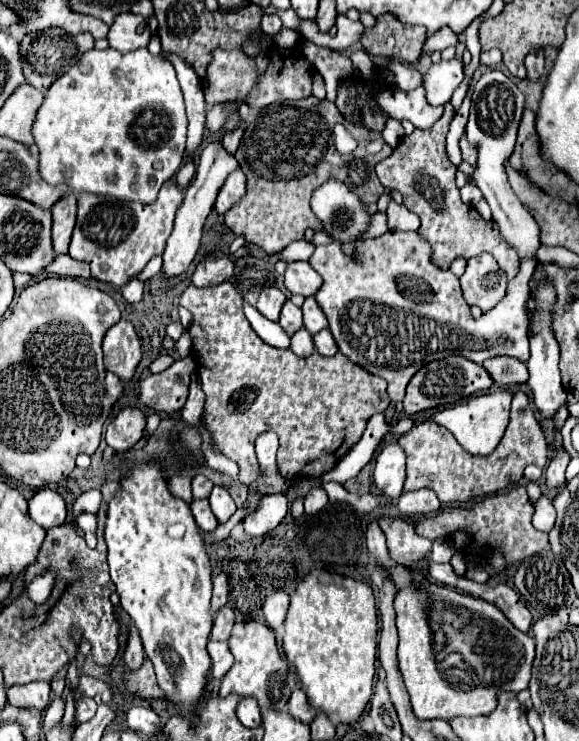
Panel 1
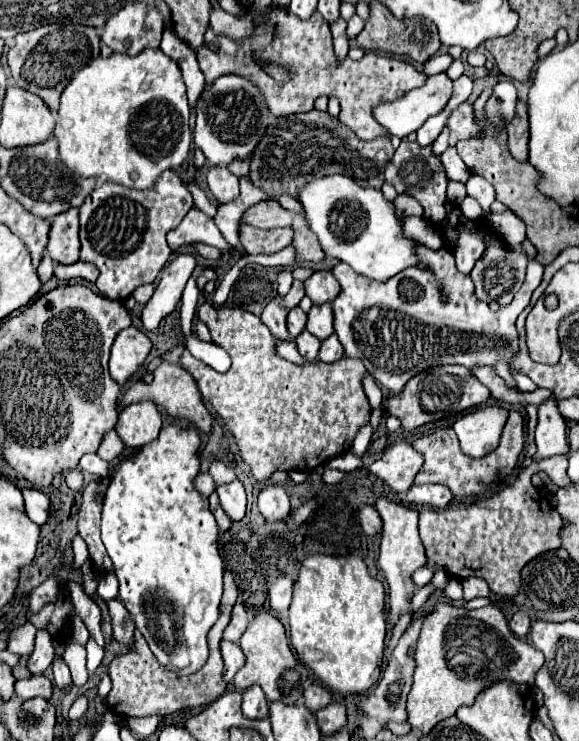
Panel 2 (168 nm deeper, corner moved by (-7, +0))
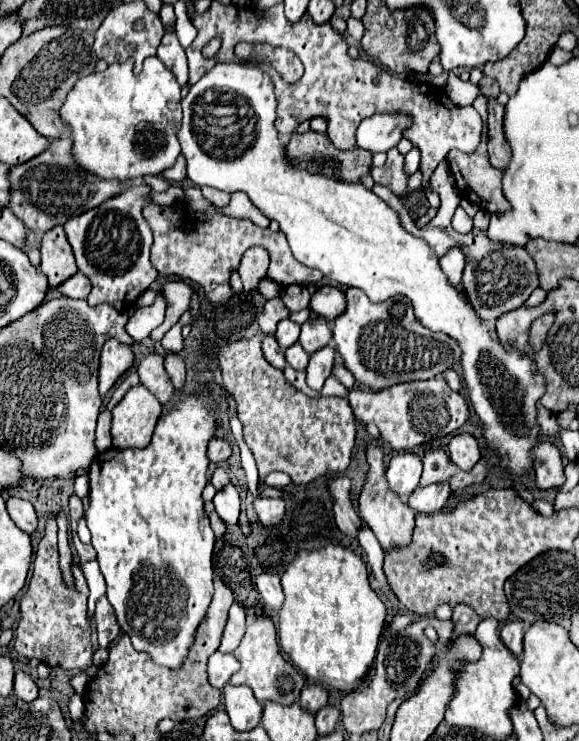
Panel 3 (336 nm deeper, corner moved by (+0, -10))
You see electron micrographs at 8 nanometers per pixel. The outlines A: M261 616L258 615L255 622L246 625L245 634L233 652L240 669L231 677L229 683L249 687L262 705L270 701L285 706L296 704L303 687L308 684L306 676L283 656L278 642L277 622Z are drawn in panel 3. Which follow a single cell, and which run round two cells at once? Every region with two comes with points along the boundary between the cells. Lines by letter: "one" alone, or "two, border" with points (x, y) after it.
A: one

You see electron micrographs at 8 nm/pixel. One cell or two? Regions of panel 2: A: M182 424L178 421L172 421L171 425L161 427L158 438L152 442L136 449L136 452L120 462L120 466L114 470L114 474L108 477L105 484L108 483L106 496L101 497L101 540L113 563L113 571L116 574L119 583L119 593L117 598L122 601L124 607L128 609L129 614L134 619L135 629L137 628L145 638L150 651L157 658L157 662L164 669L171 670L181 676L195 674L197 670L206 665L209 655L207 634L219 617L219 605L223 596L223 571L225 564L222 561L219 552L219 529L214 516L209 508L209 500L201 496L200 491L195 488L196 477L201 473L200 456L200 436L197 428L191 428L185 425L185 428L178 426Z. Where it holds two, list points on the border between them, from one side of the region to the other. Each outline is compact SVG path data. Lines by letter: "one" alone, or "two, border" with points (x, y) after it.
A: one

